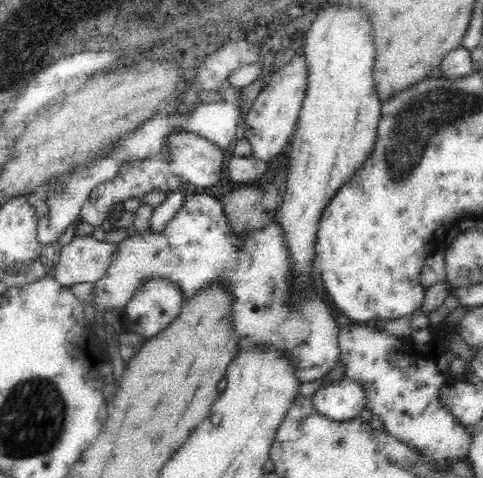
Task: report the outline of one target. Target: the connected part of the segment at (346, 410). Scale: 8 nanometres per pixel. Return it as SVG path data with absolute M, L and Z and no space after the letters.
M344 377L343 379L321 386L312 396L314 410L327 419L348 422L364 410L366 393L362 385Z

